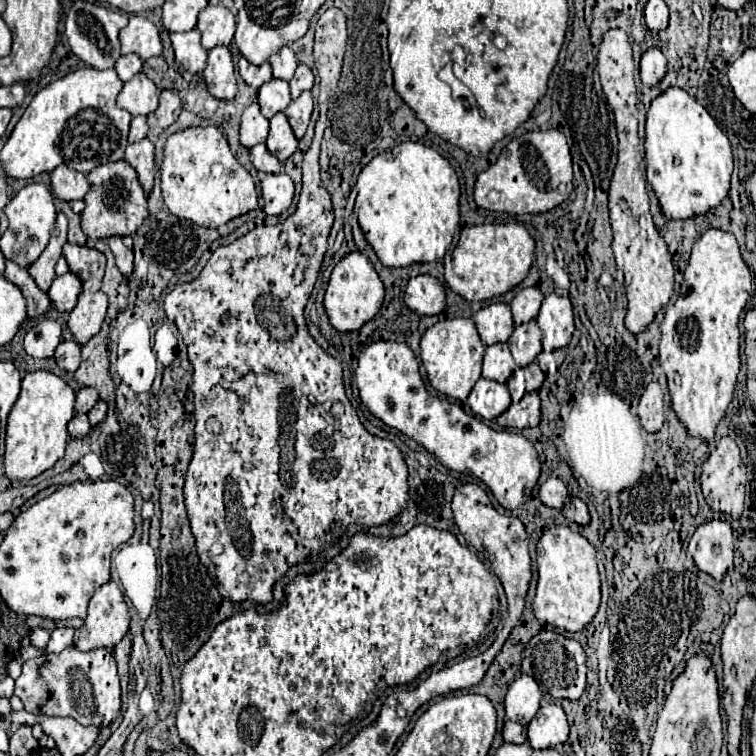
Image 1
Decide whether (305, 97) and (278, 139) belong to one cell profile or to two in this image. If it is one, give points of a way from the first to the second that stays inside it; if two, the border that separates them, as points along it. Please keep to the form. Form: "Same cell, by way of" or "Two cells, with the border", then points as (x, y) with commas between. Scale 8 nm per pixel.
Two cells, with the border (283, 112), (287, 116), (287, 119), (289, 120), (289, 125), (291, 126), (291, 129), (293, 129), (295, 137), (297, 137), (297, 139), (299, 140)

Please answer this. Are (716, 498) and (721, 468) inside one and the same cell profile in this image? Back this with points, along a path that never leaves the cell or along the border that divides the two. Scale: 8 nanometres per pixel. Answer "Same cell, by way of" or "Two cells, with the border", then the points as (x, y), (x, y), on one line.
Same cell, by way of (721, 483)

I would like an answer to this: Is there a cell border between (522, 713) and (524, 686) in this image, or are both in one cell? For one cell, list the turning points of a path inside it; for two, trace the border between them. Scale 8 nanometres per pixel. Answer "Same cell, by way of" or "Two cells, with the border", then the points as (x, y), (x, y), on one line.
Same cell, by way of (520, 700)

